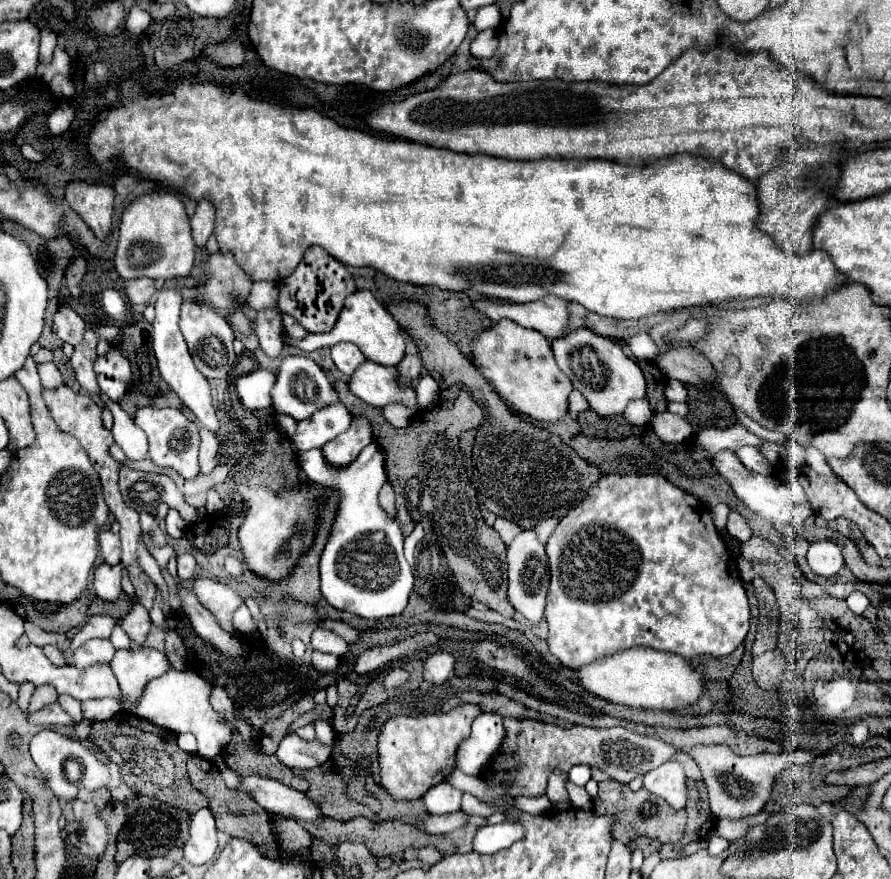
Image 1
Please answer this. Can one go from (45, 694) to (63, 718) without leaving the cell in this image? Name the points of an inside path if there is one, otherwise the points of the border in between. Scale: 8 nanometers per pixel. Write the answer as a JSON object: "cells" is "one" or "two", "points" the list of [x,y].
{"cells":"two","points":[[29,711],[37,711],[40,710],[44,705],[52,704],[53,702],[58,702]]}

